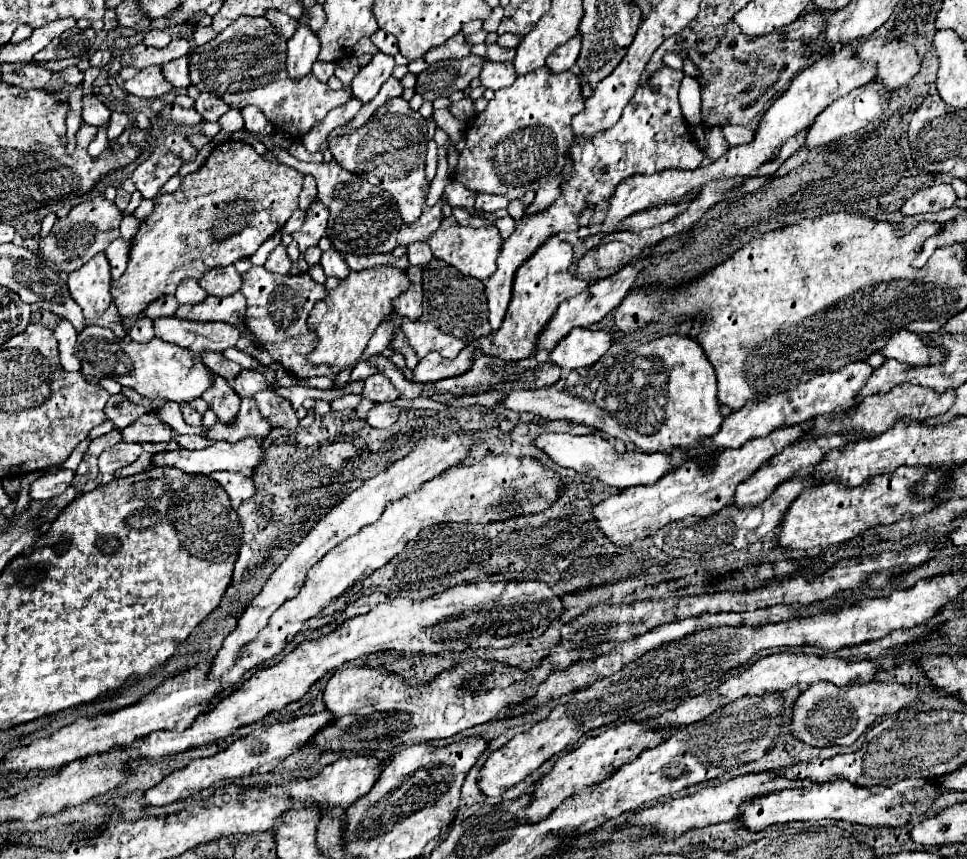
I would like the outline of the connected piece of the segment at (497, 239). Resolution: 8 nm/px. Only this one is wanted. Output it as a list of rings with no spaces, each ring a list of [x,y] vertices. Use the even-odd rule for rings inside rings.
[[[445,217],[441,227],[437,229],[437,233],[429,239],[429,247],[433,251],[433,255],[437,259],[443,259],[447,265],[455,267],[457,271],[461,271],[463,275],[475,277],[475,279],[489,279],[493,275],[493,269],[497,269],[495,259],[499,257],[499,249],[501,249],[501,235],[497,227],[461,227],[455,217]]]

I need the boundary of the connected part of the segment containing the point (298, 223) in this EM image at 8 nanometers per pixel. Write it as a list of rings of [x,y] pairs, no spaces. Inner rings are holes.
[[[297,208],[289,220],[281,229],[282,234],[292,234],[295,231],[299,230],[304,222],[305,212]]]

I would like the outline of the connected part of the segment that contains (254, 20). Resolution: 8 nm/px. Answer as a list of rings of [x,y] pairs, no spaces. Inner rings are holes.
[[[239,17],[233,21],[223,33],[219,33],[213,41],[197,47],[189,55],[189,73],[191,73],[191,85],[195,85],[199,91],[207,91],[215,97],[221,97],[229,107],[237,109],[237,103],[253,103],[257,105],[267,121],[273,123],[275,131],[289,135],[291,139],[299,141],[315,123],[319,123],[333,107],[345,105],[345,101],[351,99],[351,93],[341,89],[333,91],[313,75],[301,77],[301,81],[293,81],[285,73],[285,49],[287,41],[285,37],[269,23],[265,17]]]

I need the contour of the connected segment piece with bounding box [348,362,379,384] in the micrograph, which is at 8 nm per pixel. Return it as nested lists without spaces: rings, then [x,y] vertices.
[[[358,362],[356,367],[351,373],[350,380],[348,384],[358,380],[358,379],[366,379],[367,377],[379,373],[376,367],[373,367],[370,363],[367,362]]]

